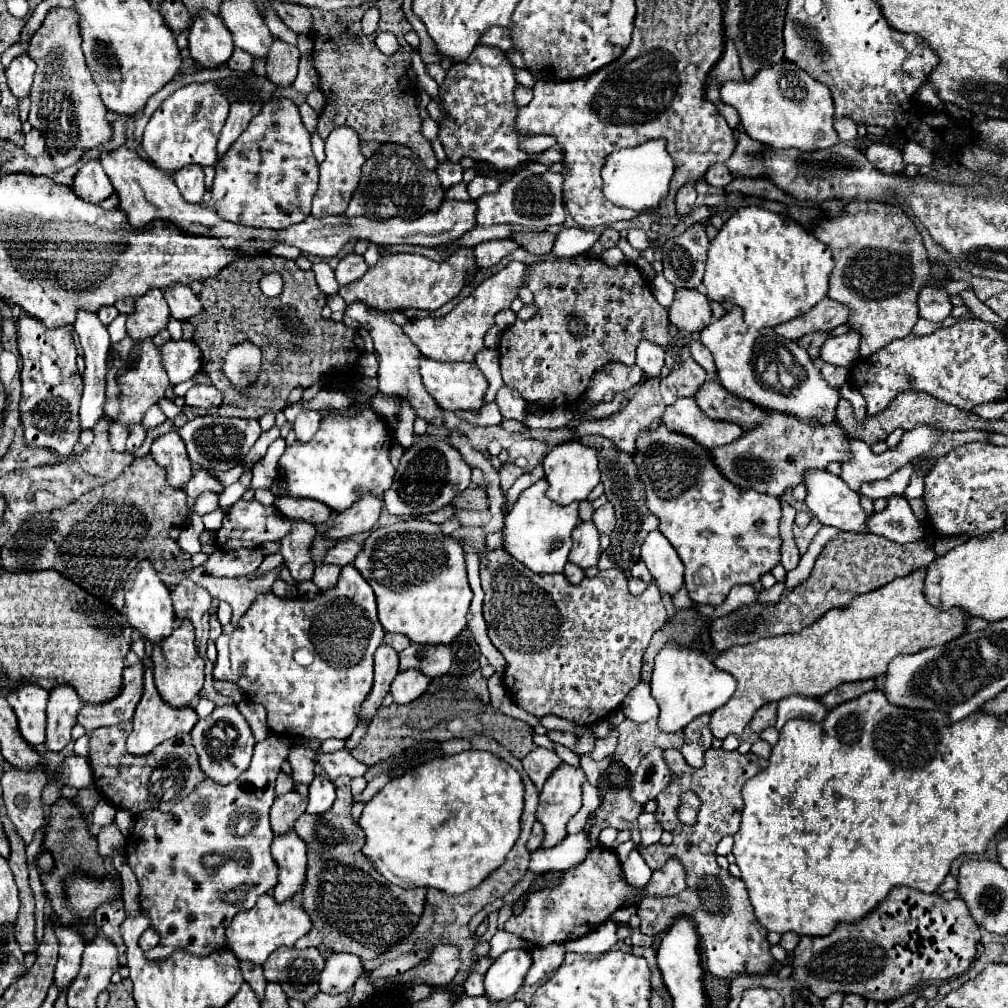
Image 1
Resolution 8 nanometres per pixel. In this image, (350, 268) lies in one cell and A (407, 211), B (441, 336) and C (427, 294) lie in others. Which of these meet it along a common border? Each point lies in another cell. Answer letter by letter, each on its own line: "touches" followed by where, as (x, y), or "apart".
A: apart
B: apart
C: touches (356, 279)

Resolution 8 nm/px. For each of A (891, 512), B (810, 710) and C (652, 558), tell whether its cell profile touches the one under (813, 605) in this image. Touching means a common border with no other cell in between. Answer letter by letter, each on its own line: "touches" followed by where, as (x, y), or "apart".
A: touches (894, 540)
B: apart
C: apart

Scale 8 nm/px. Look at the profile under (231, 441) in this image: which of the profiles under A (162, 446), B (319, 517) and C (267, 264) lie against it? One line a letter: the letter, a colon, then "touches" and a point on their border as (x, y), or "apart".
A: touches (185, 447)
B: apart
C: touches (237, 416)

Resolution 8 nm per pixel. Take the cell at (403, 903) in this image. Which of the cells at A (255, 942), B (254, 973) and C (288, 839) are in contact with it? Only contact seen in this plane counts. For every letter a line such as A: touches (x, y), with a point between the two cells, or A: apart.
A: touches (312, 923)
B: apart
C: touches (306, 857)

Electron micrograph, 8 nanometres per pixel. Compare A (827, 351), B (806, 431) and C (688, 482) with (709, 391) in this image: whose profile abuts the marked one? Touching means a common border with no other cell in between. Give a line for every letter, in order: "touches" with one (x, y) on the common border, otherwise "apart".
A: apart
B: touches (760, 423)
C: apart

